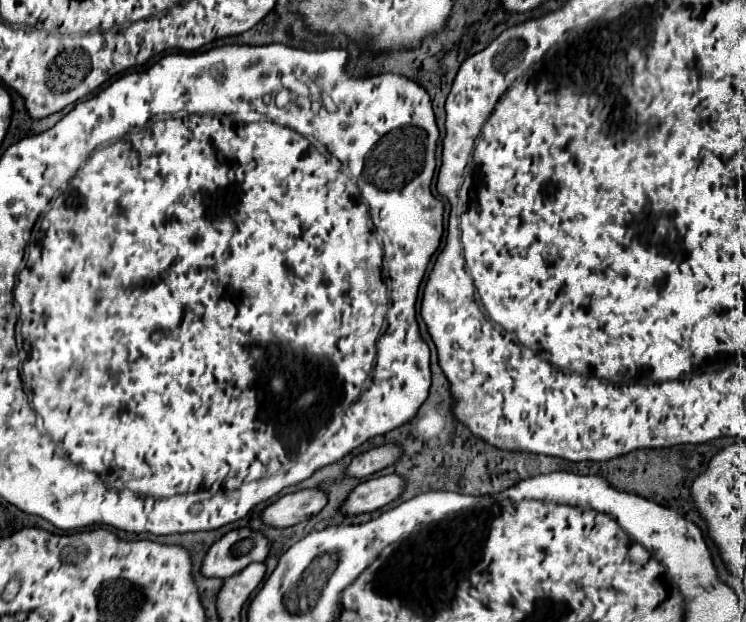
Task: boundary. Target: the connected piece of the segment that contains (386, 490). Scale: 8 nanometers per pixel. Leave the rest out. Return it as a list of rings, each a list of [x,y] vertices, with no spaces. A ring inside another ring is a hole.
[[[386,474],[380,478],[370,478],[358,484],[346,498],[342,510],[344,514],[362,514],[378,510],[394,502],[406,486],[406,478],[398,474]]]

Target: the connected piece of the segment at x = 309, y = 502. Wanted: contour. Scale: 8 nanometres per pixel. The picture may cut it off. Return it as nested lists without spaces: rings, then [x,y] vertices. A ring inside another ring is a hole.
[[[320,488],[298,490],[298,492],[278,498],[270,506],[266,506],[262,512],[262,520],[266,524],[278,526],[278,528],[294,526],[294,524],[304,522],[310,516],[318,514],[326,506],[326,502],[328,502],[328,496]]]

